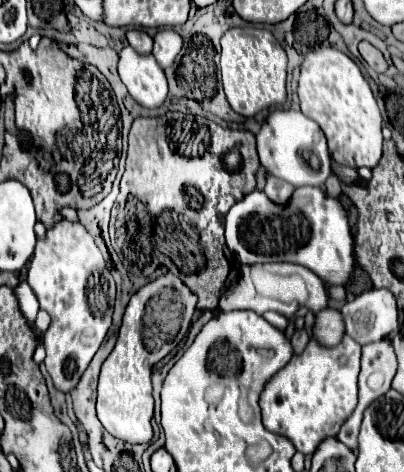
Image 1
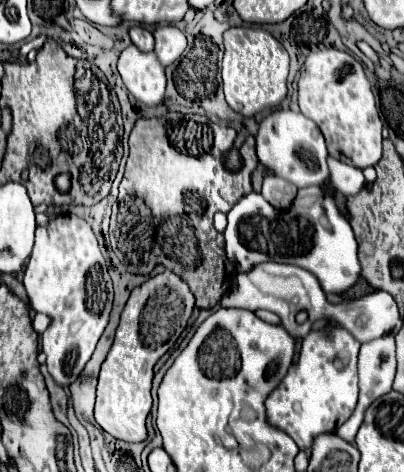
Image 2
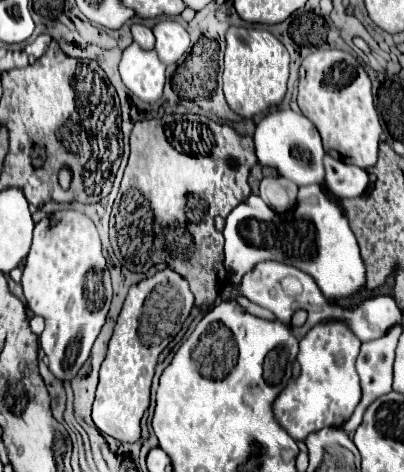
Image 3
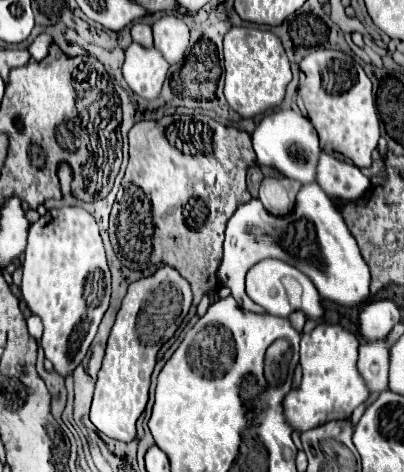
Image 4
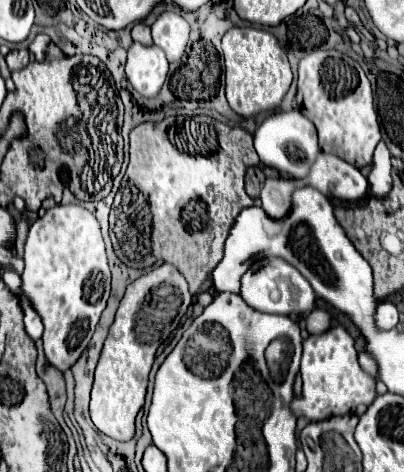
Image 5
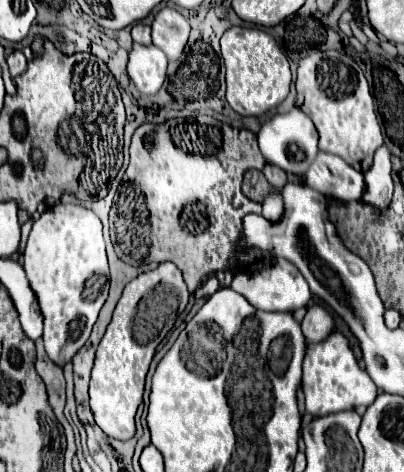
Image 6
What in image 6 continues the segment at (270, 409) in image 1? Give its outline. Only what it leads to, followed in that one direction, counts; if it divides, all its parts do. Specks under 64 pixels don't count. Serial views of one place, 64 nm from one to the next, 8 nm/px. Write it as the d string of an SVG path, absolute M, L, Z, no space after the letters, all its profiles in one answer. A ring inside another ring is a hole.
M334 332L326 340L318 344L308 344L306 358L304 358L304 378L302 378L302 390L306 398L306 412L310 412L314 418L326 416L332 412L342 410L354 410L358 406L370 406L374 398L378 396L376 384L370 380L370 376L358 366L348 340Z

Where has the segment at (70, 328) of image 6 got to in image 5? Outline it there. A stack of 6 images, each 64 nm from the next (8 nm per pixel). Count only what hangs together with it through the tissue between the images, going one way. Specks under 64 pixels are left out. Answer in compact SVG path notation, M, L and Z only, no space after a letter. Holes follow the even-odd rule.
M68 204L68 206L54 206L46 210L44 216L40 216L28 232L26 240L26 252L24 252L24 262L26 268L22 272L22 282L24 282L24 294L28 296L30 304L36 308L44 322L44 352L46 358L52 366L58 370L70 368L80 354L86 350L94 328L98 324L98 318L102 310L106 308L106 300L110 294L110 268L106 260L106 249L102 234L100 234L100 224L92 212L88 212L82 206Z

